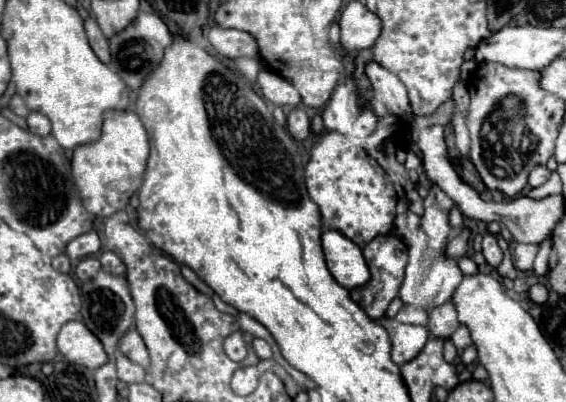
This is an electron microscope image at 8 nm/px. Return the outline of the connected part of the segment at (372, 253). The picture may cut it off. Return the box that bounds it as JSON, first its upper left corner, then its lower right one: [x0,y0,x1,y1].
[363,234,408,320]

